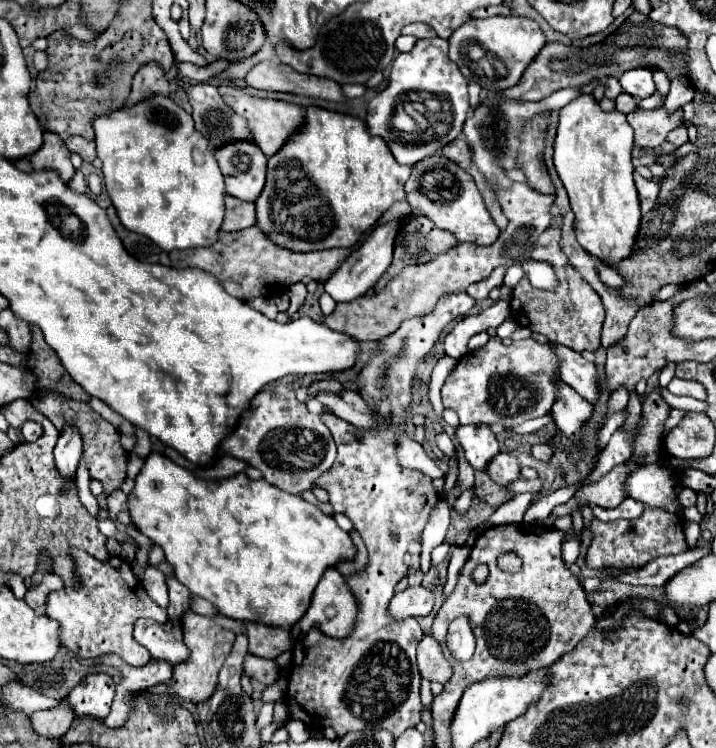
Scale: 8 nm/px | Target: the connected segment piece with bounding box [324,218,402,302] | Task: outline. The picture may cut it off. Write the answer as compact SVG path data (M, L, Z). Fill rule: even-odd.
M402 218L390 222L390 224L384 224L384 226L378 226L376 230L372 230L368 234L368 238L364 240L362 248L358 248L356 254L352 254L340 268L338 272L326 280L324 284L324 290L336 300L336 302L352 302L354 298L360 298L364 296L378 280L380 276L384 274L384 270L390 266L392 262L392 248L394 248L394 238L396 238L396 230L398 230L398 224L400 224Z

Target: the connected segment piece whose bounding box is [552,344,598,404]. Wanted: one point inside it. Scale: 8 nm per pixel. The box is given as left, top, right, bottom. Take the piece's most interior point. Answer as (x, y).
(580, 374)

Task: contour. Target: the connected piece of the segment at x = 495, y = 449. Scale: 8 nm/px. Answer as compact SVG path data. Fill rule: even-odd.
M488 424L460 426L456 430L456 438L474 470L484 470L486 464L500 452L498 440Z

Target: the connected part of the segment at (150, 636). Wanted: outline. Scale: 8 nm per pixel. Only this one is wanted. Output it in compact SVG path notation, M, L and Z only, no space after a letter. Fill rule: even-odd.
M138 620L134 626L134 638L146 646L152 658L168 660L170 664L184 662L188 658L188 648L182 642L182 630L168 624L156 624L154 620Z

